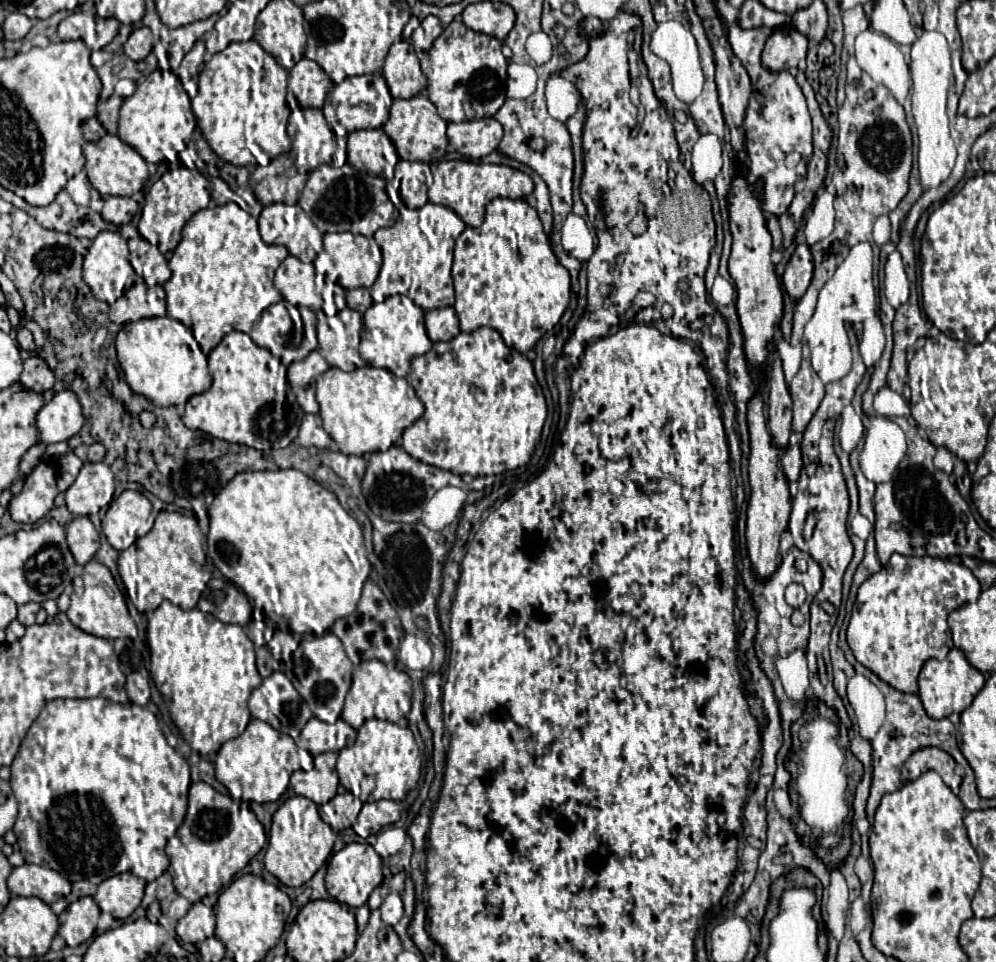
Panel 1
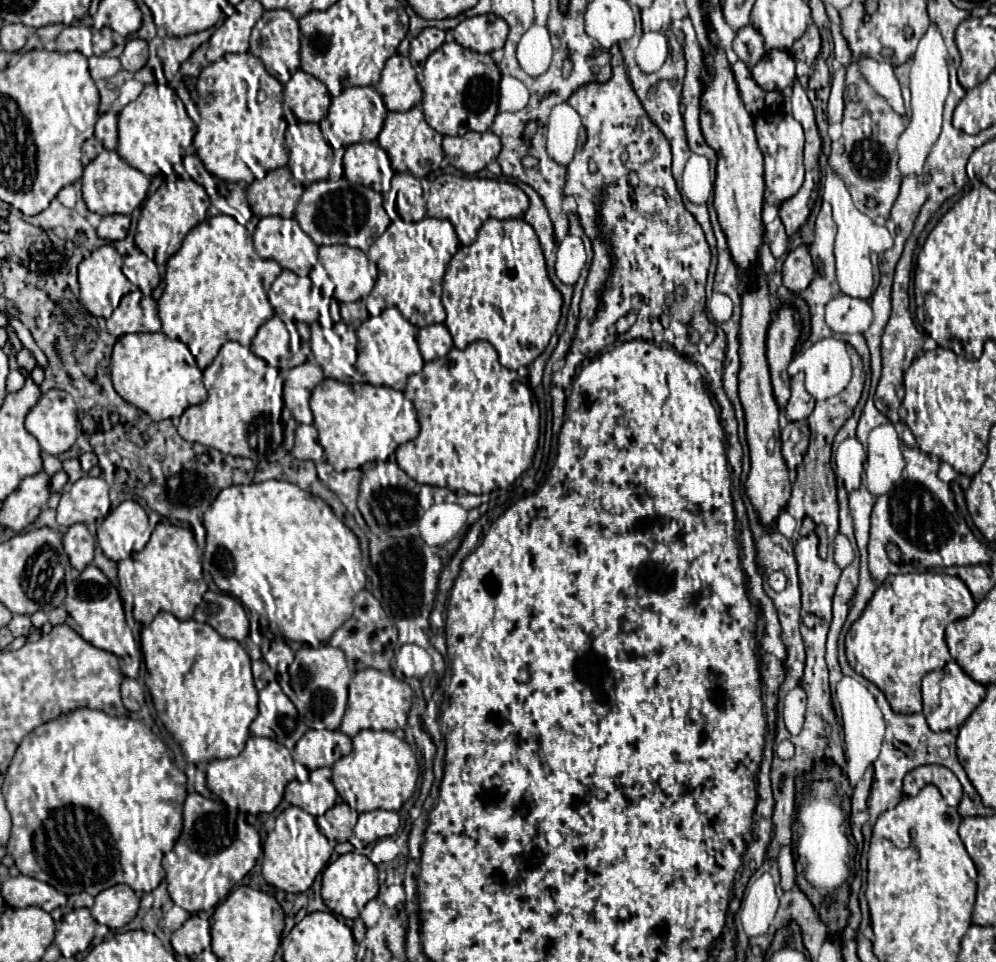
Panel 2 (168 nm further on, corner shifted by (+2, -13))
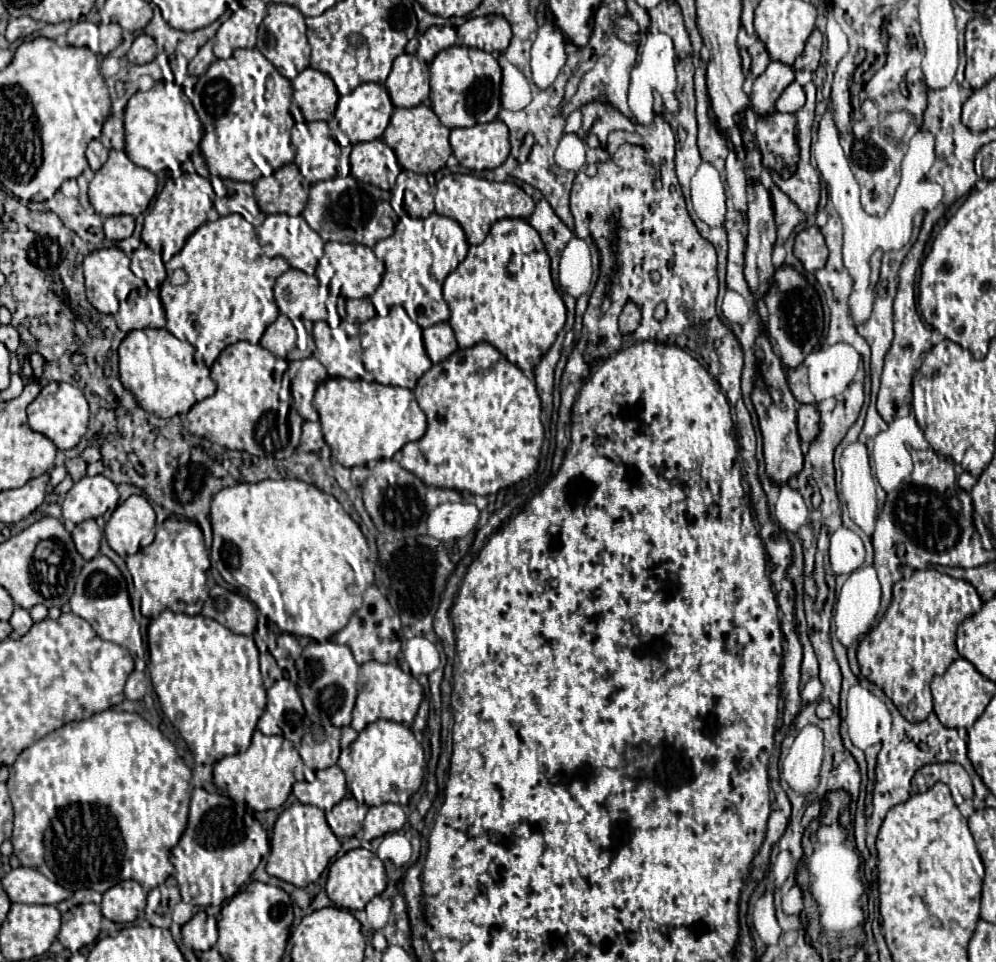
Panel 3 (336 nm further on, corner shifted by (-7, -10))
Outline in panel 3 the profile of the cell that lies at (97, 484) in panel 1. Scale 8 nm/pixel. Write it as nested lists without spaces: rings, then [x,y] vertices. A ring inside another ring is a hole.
[[[105,475],[83,477],[77,481],[61,504],[62,517],[73,523],[97,519],[107,511],[115,511],[119,501],[117,485]]]

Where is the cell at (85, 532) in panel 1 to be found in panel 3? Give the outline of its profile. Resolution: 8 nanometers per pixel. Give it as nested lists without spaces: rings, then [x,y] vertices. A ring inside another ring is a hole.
[[[95,519],[79,523],[71,535],[73,535],[73,541],[75,541],[79,555],[85,561],[91,561],[95,555],[99,555],[99,543],[103,537],[103,529],[95,523]]]

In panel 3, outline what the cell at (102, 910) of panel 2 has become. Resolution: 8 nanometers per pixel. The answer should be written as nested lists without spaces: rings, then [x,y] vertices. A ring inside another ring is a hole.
[[[121,881],[103,893],[101,913],[115,923],[131,923],[145,911],[145,891],[137,881]]]

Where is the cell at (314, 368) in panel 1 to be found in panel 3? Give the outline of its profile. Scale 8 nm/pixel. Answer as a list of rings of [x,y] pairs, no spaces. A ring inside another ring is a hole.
[[[309,357],[290,362],[287,373],[291,379],[291,397],[297,413],[307,421],[319,421],[317,409],[313,407],[313,395],[317,385],[329,377],[327,369],[321,365],[321,361]]]

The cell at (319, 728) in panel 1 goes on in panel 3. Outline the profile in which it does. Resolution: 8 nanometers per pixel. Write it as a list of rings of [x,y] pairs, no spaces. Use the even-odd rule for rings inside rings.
[[[332,724],[321,727],[321,725],[311,725],[311,729],[305,733],[299,755],[305,761],[307,767],[311,769],[327,769],[337,763],[341,753],[341,746],[349,746],[358,736],[358,733],[351,727],[336,728]]]

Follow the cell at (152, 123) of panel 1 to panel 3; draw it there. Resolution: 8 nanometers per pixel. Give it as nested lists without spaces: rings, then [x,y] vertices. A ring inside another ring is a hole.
[[[157,81],[149,91],[137,91],[125,108],[125,153],[139,165],[157,174],[171,170],[175,179],[183,174],[181,163],[185,163],[193,149],[203,137],[201,121],[177,83]],[[176,161],[176,162],[173,162]]]

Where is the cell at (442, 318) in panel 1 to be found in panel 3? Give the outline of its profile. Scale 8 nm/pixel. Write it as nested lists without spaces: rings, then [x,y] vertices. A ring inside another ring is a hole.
[[[437,323],[437,325],[423,329],[423,343],[425,343],[425,351],[433,363],[447,359],[459,347],[449,323]]]

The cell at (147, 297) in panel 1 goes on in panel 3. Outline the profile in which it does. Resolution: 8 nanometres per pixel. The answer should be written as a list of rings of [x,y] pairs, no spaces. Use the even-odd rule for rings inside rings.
[[[131,291],[115,315],[117,327],[125,333],[145,327],[165,327],[165,313],[159,295],[153,291]]]

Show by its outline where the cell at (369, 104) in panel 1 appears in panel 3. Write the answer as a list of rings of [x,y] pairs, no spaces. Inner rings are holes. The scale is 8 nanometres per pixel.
[[[361,83],[349,95],[343,95],[339,99],[335,117],[339,121],[341,131],[355,145],[355,143],[361,143],[361,141],[375,141],[375,139],[379,139],[383,135],[383,131],[387,129],[389,121],[391,121],[393,109],[395,107],[391,103],[391,97],[389,97],[385,85],[381,85],[381,83]]]

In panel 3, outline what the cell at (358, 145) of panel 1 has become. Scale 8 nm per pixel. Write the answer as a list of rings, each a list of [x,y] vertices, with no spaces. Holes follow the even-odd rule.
[[[383,139],[357,143],[351,151],[351,175],[357,181],[367,181],[379,189],[390,190],[401,167],[392,149]]]

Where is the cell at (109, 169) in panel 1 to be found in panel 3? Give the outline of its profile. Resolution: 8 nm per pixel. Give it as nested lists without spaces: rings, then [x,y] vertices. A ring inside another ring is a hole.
[[[115,149],[109,151],[107,163],[89,181],[89,201],[95,207],[95,211],[105,217],[111,217],[111,215],[137,217],[149,207],[151,199],[155,197],[155,191],[157,191],[157,177],[151,171],[135,165],[125,155],[125,151],[115,151]]]

